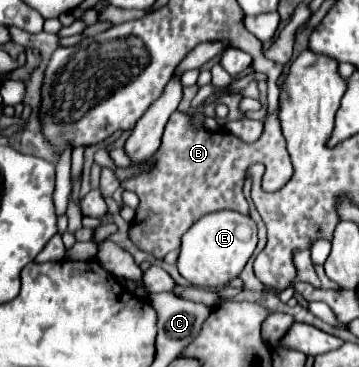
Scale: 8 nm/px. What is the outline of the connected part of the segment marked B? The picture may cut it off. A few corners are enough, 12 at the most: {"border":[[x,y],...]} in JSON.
{"border":[[174,111],[128,235],[164,259],[208,213],[248,215],[246,169],[265,191],[292,165],[268,117],[256,143],[194,131]]}

